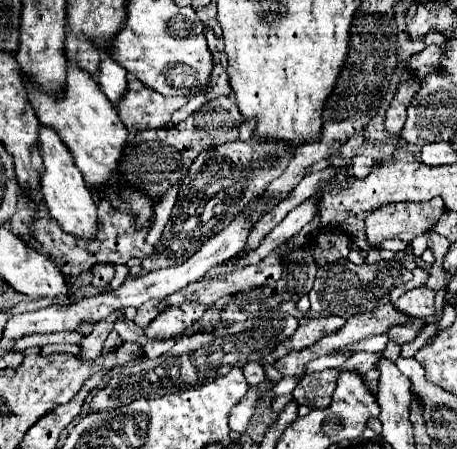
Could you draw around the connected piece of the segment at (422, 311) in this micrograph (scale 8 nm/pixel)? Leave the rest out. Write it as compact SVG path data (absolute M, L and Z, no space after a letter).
M423 285L403 293L397 301L391 301L391 305L395 305L395 309L399 309L409 317L431 317L435 313L433 299L435 299L435 293Z

